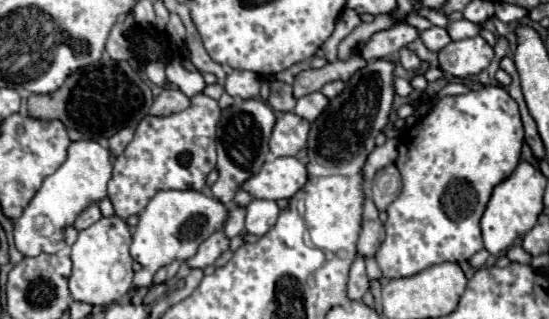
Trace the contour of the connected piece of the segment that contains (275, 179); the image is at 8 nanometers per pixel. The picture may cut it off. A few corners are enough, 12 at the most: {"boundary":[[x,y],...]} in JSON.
{"boundary":[[297,158],[267,160],[241,184],[253,198],[291,198],[307,180]]}

